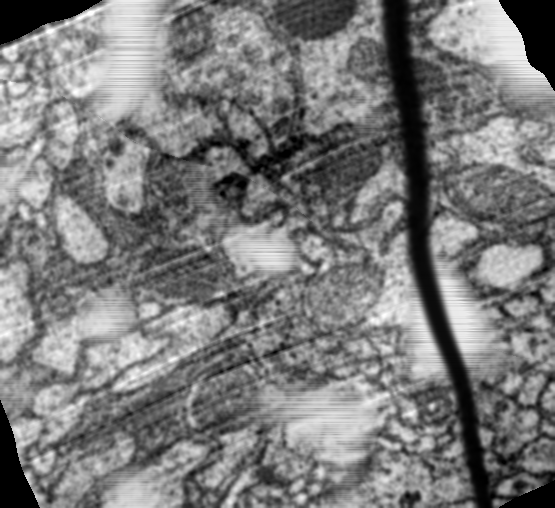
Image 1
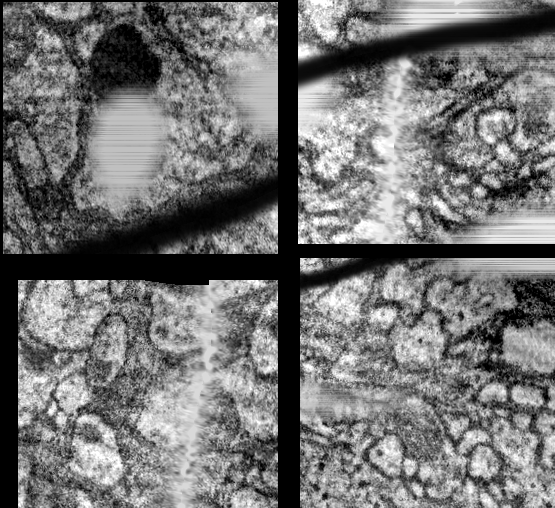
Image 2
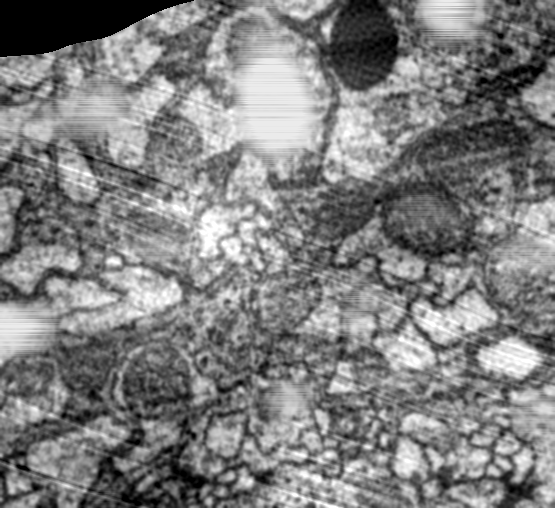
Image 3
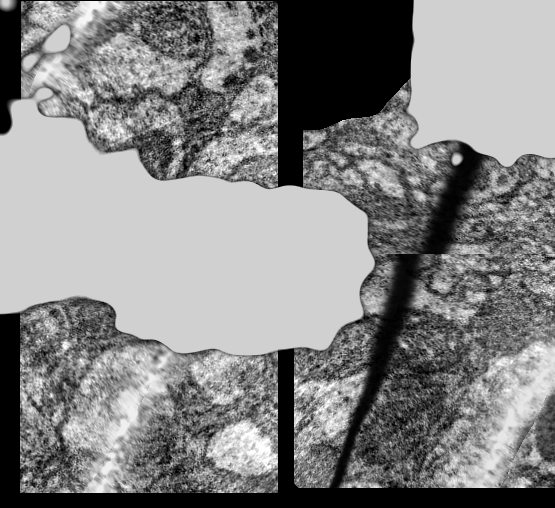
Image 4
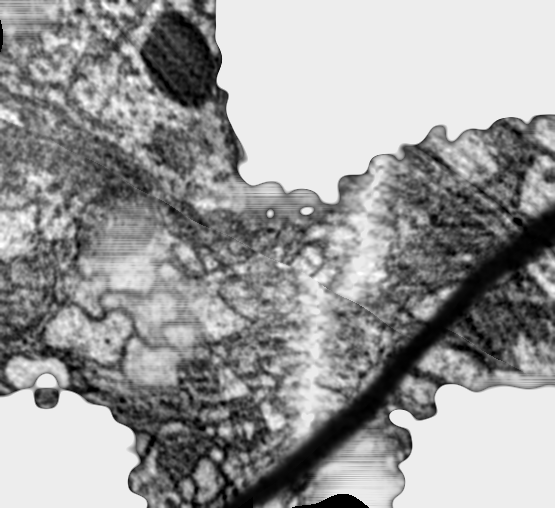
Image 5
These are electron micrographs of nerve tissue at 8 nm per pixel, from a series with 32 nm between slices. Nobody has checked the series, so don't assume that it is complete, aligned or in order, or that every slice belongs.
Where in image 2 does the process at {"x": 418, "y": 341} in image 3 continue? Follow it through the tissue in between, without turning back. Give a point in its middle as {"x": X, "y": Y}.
{"x": 426, "y": 342}

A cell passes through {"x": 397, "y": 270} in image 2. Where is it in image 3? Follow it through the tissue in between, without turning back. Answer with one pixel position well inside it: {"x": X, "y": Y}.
{"x": 390, "y": 305}

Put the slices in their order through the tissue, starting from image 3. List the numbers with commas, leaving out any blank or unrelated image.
3, 1, 4, 5, 2

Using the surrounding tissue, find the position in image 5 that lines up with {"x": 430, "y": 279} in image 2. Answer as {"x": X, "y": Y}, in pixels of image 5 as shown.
{"x": 126, "y": 310}

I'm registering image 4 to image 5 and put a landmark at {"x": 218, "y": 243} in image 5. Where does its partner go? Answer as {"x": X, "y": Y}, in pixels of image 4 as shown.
{"x": 514, "y": 294}

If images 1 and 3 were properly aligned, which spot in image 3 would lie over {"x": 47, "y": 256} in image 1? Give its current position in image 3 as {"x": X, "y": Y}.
{"x": 41, "y": 189}

